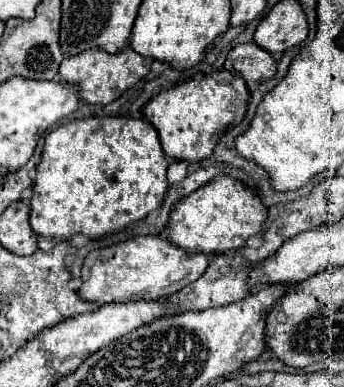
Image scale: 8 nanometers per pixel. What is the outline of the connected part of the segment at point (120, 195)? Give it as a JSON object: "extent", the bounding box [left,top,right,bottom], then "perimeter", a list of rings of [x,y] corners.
{"extent":[31,117,167,241],"perimeter":[[[87,117],[55,127],[45,137],[31,197],[31,227],[37,235],[69,241],[75,235],[97,239],[119,231],[155,211],[167,191],[167,159],[161,141],[145,119]]]}

